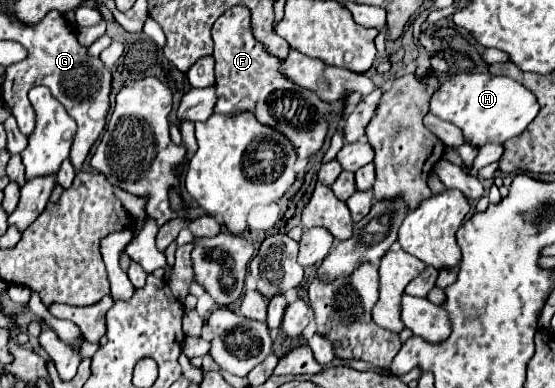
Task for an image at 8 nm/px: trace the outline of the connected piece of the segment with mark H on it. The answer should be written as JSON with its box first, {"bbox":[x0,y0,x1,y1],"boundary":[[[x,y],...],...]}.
{"bbox":[431,74,539,148],"boundary":[[[449,74],[445,82],[431,96],[431,110],[441,120],[455,124],[465,142],[481,148],[485,144],[503,144],[509,138],[519,136],[529,122],[537,116],[539,104],[535,96],[519,82],[505,76],[491,74]]]}

